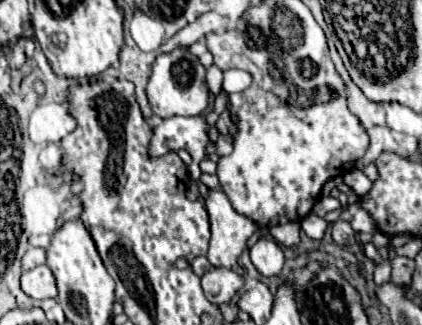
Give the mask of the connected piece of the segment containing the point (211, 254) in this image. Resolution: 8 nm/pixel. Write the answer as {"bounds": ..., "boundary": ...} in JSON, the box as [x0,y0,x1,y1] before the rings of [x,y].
{"bounds":[204,188,258,268],"boundary":[[[208,188],[204,206],[210,216],[212,232],[206,258],[212,266],[232,268],[236,266],[238,256],[246,248],[248,238],[258,230],[258,226],[250,218],[238,214],[222,190]]]}

